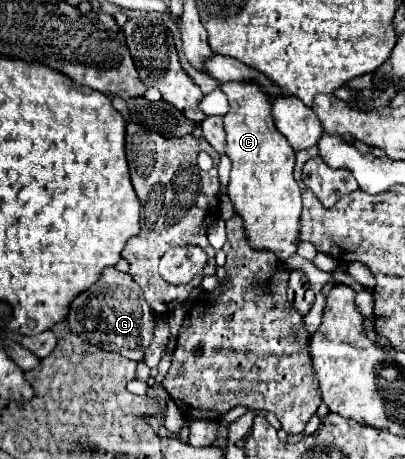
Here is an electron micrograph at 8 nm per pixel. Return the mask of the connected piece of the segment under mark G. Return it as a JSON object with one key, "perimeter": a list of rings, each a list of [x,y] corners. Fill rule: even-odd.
{"perimeter":[[[106,267],[96,285],[72,301],[66,321],[70,331],[88,343],[106,351],[116,351],[138,363],[144,361],[144,353],[154,339],[152,307],[146,303],[138,283],[130,277],[130,273],[122,273],[116,267]]]}

